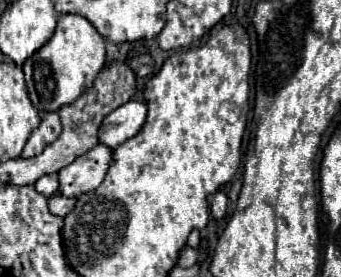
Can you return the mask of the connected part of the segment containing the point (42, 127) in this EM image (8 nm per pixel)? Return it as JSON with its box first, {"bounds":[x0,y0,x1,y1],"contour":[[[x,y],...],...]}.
{"bounds":[21,112,61,158],"contour":[[[49,112],[43,116],[41,124],[33,130],[33,134],[29,136],[25,148],[23,148],[23,154],[21,158],[31,158],[31,156],[37,156],[43,152],[45,146],[49,146],[51,142],[55,142],[61,134],[61,120],[59,120],[59,114],[57,112]]]}

